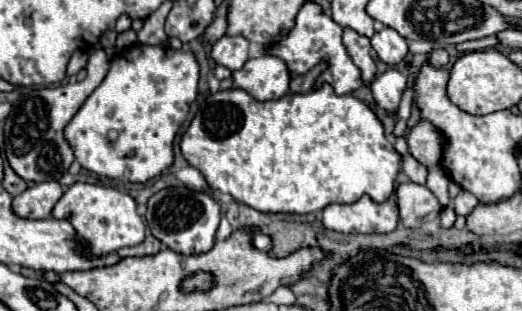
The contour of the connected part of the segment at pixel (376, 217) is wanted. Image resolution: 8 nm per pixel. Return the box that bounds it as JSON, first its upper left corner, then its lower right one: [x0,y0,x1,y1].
[322,191,400,233]

